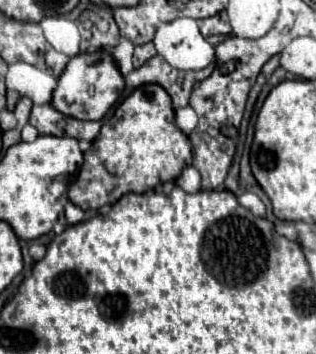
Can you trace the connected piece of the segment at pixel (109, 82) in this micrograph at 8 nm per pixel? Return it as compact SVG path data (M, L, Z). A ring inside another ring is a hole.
M105 50L83 52L71 58L67 68L59 76L57 88L53 90L51 106L61 114L75 116L79 120L101 120L105 112L117 102L123 86L125 86L123 76Z

